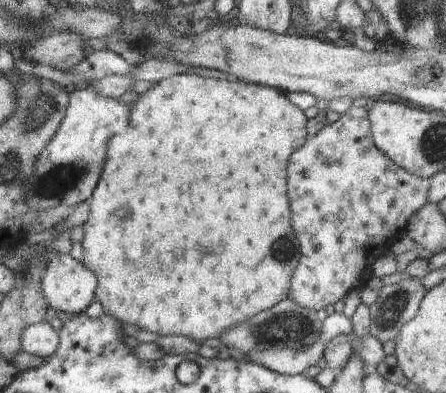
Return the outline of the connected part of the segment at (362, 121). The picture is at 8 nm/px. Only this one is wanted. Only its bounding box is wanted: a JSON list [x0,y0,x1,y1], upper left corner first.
[289,106,429,311]

